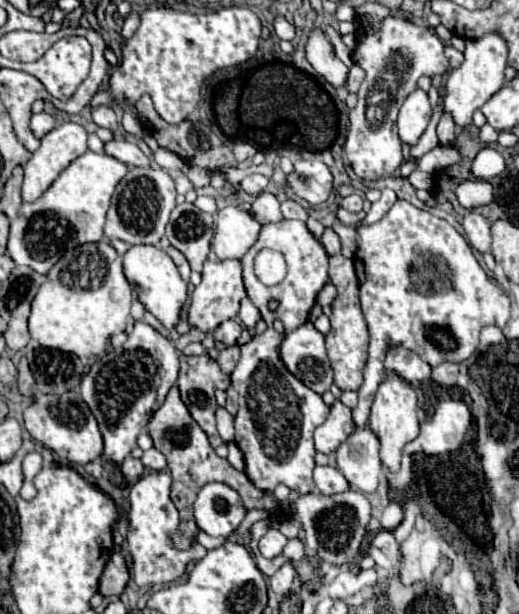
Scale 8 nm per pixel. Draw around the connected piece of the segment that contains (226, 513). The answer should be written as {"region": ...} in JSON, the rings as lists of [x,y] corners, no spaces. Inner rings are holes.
{"region":[[[208,483],[194,501],[194,517],[202,531],[212,537],[228,537],[246,515],[236,489],[224,483]]]}

